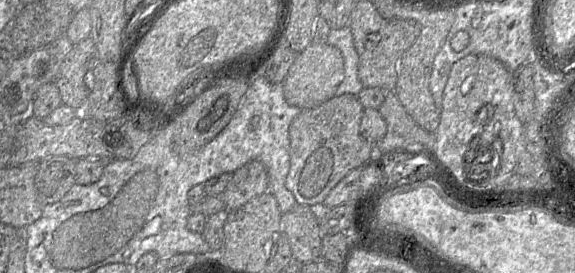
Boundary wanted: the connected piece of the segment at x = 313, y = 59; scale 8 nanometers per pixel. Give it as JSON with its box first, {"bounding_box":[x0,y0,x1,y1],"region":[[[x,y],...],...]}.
{"bounding_box":[282,42,344,109],"region":[[[311,42],[296,55],[282,84],[286,102],[300,109],[314,108],[335,96],[344,79],[344,60],[341,51],[328,43]]]}

